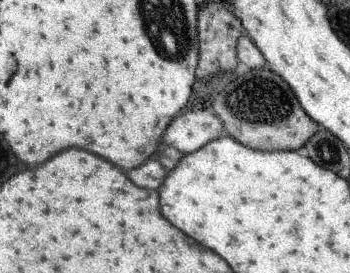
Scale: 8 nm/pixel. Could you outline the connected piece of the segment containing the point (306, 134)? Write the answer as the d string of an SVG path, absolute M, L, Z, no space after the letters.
M267 66L251 69L245 74L238 71L234 76L230 76L224 85L214 89L211 104L212 108L215 109L215 115L222 121L226 134L251 149L301 151L302 147L317 131L317 122L314 122L303 110L290 85Z

